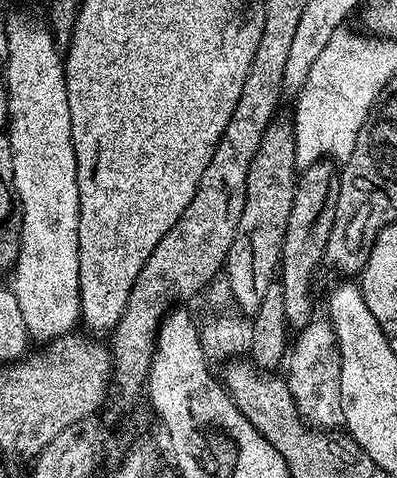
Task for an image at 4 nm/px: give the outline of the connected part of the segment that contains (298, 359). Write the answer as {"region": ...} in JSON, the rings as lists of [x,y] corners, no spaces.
{"region":[[[313,319],[296,334],[298,337],[289,351],[289,369],[285,372],[285,378],[300,418],[316,429],[336,430],[344,421],[340,397],[339,347],[330,322],[322,322]]]}

